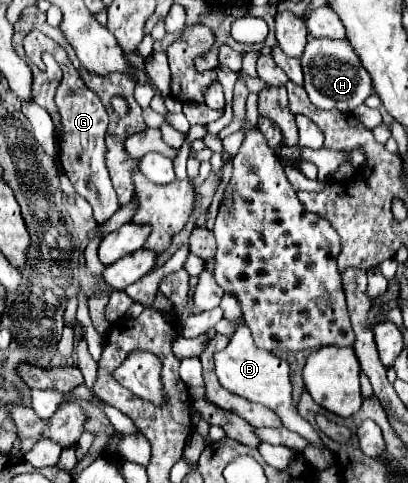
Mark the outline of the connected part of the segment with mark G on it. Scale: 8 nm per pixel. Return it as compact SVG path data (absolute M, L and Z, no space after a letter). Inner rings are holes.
M63 61L63 79L55 93L55 105L59 113L61 123L61 137L59 137L59 159L63 169L67 171L67 177L71 179L75 191L89 201L93 207L93 215L97 223L107 221L117 209L117 193L111 185L109 171L105 167L105 129L107 129L107 111L101 103L101 99L85 87L83 79L79 77L77 69L71 65L71 61ZM67 91L73 91L75 95L69 97Z

